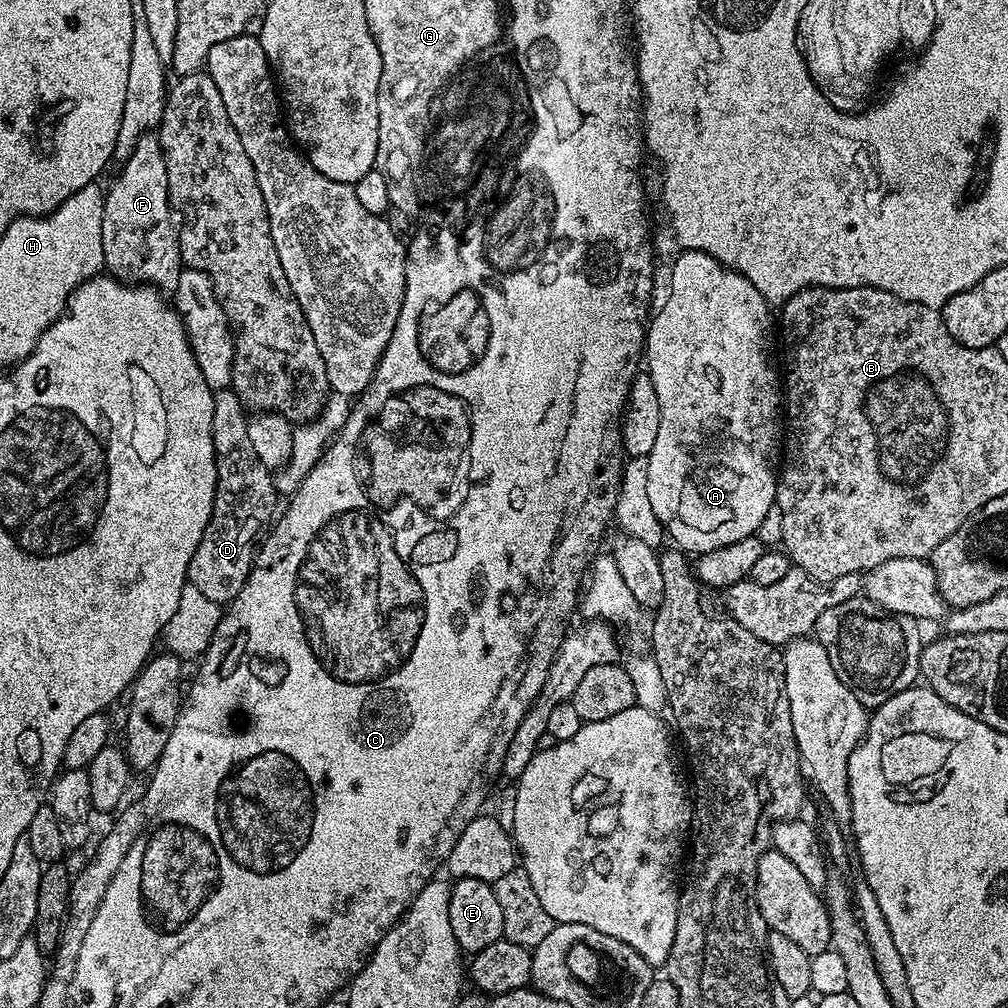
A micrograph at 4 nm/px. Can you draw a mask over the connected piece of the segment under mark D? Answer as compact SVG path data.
M231 387L215 389L212 397L216 497L208 525L190 558L187 583L196 586L216 604L224 606L233 600L246 582L258 551L258 541L277 515L278 493L273 473L262 466L262 462L258 462L258 454L254 454L254 445L248 433L248 416L240 399Z

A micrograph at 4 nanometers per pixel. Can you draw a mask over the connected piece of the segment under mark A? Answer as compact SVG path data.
M685 251L684 256L680 256L672 264L672 289L668 292L668 297L664 300L664 305L660 309L655 309L654 315L646 324L646 364L648 360L648 368L646 375L654 382L654 390L658 393L658 410L662 410L662 419L658 426L658 438L654 441L654 450L650 450L650 454L646 457L648 469L643 469L642 474L646 478L646 498L650 498L650 506L654 510L654 514L658 514L660 524L664 528L665 533L669 537L672 536L677 545L685 553L703 554L721 548L722 546L730 546L734 542L738 542L747 536L755 536L758 526L762 526L762 518L766 518L766 514L776 503L776 482L778 479L778 461L782 456L782 376L776 373L776 364L772 361L772 312L768 300L744 277L741 272L727 268L725 264L718 264L714 258L710 258L704 252Z

